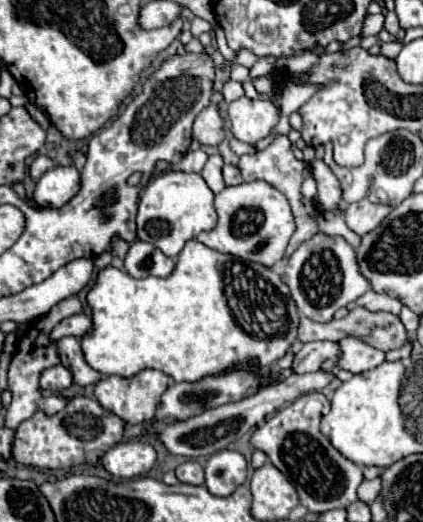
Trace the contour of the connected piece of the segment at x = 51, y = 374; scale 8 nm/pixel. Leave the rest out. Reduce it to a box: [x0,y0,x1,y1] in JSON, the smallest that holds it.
[41,366,73,392]

